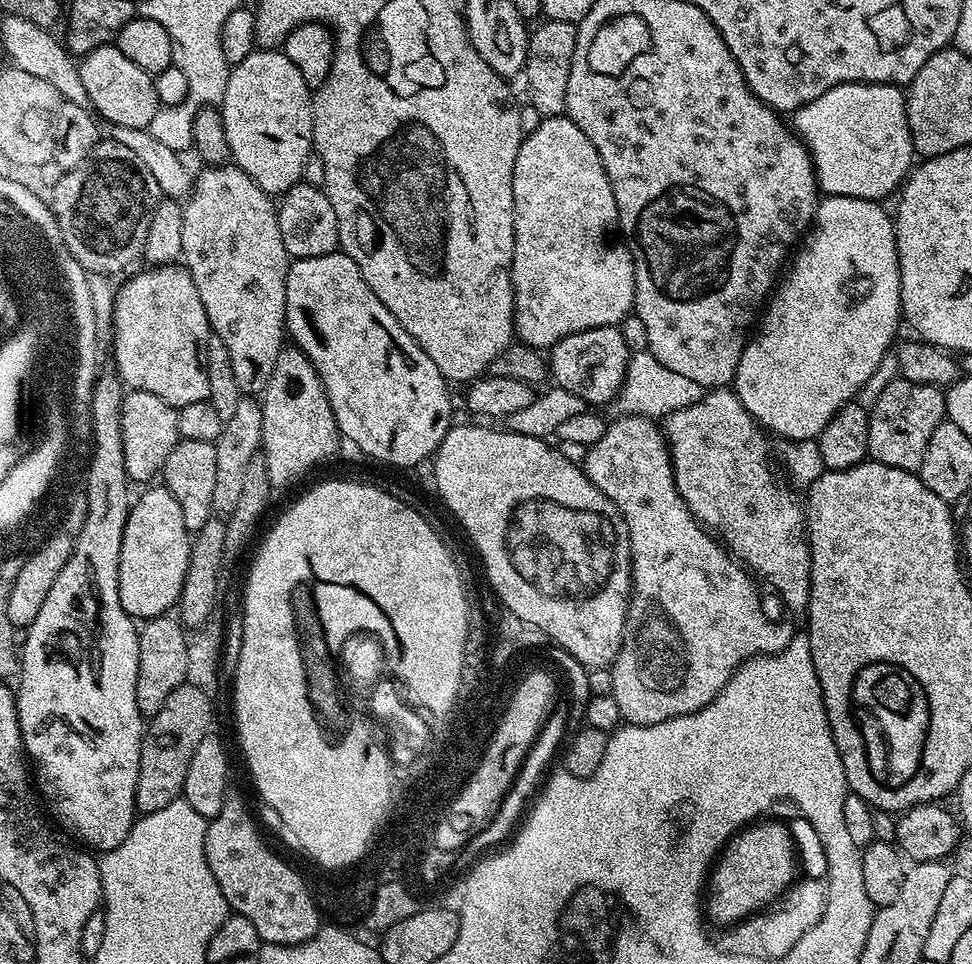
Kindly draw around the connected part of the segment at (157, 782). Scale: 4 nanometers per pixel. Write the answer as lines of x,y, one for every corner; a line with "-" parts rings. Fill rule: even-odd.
186,682
178,686
178,690
174,690
166,702
162,702
162,710
158,710
147,721
144,740
140,743
136,783
137,813
162,810
162,806
170,806
170,802
181,799
194,750
212,728
210,696
198,685

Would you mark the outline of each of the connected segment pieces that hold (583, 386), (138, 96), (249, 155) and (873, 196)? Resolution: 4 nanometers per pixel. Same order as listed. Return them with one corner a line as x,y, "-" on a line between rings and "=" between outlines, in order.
619,327
591,328
562,338
550,349
550,376
555,387
578,394
585,405
611,405
624,385
629,359
626,338
622,338
=
115,43
103,44
94,49
78,65
91,107
101,121
147,129
148,123
162,105
156,93
155,79
146,70
142,70
142,66
134,66
134,62
130,62
130,58
126,58
126,54
122,54
=
283,50
250,53
242,62
231,65
226,94
218,107
220,117
226,126
226,142
231,159
237,168
242,169
251,180
276,198
289,192
295,184
301,183
304,175
304,163
313,152
312,147
312,98
310,85
298,74
298,66
286,58
=
839,84
826,94
822,94
814,102
796,109
791,113
790,124
797,136
803,140
808,148
808,153
812,155
812,164
816,168
816,182
824,196
849,196
850,198
866,198
867,200
883,201
884,197
893,195
903,185
907,175
914,167
914,153
912,150
912,139
908,129
908,115
904,105
906,95
903,87
895,84

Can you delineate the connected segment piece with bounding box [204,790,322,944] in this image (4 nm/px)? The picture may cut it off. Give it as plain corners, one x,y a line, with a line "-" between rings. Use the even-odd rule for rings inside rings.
234,790
227,793
221,812
208,820
204,849
210,874
214,874
214,882
218,882
229,909
246,918
254,926
264,944
301,944
321,928
322,912
317,901
316,904
312,901
312,892
308,889
307,882
264,841
251,810
244,805
243,798

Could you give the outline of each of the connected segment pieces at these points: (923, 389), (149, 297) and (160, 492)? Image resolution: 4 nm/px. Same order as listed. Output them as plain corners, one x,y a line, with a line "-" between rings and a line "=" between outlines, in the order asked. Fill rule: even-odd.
897,378
886,386
868,413
868,456
898,470
916,472
926,458
930,434
944,419
943,387
=
176,262
159,266
148,266
145,269
145,272
140,272
137,276
130,277
117,290
116,301
112,304
112,360
116,363
115,375
125,389
134,392
145,392
146,394
158,394
158,398
162,398
162,402
166,402
174,409
190,406
190,402
207,400
210,394
210,382
202,363
202,345
205,338
210,335
210,329
206,318
206,310
202,306
202,298
198,298
198,286
194,286
194,278
188,273
188,269
=
148,488
137,500
135,497
128,510
118,562
118,598
122,610
126,610
128,616
140,622
153,620
155,616
171,613
179,605
186,578
186,566
190,562
191,545
190,533
182,522
182,509
179,508
178,502
174,502
174,494
170,494
168,488

